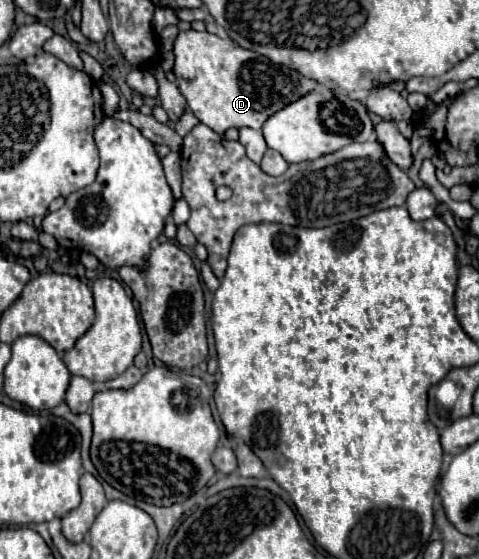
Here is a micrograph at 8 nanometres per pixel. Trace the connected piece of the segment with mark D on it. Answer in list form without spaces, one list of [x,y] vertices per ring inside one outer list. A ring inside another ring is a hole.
[[[180,31],[174,41],[174,55],[174,75],[180,93],[190,111],[216,133],[224,133],[230,127],[260,129],[282,105],[296,101],[302,93],[316,87],[316,81],[302,77],[298,71],[276,65],[268,57],[242,49],[232,39],[220,39],[208,31]]]

